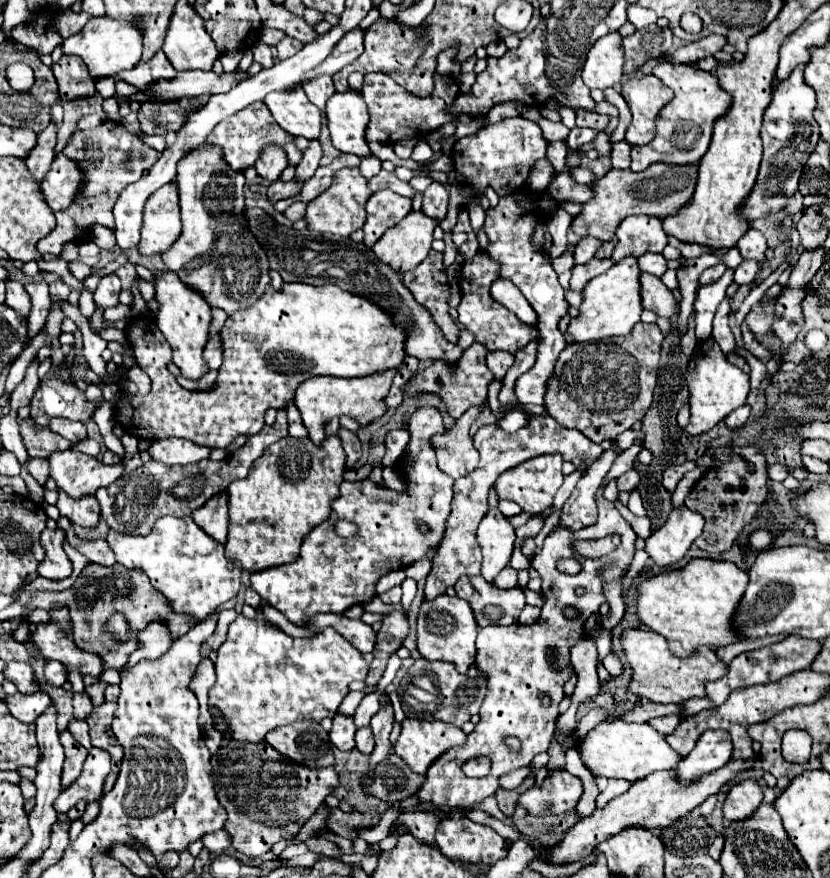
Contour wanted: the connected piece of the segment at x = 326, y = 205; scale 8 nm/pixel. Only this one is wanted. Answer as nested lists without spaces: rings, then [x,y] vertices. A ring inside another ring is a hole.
[[[342,168],[334,180],[334,184],[320,194],[316,200],[312,200],[308,204],[308,212],[306,212],[306,222],[308,228],[314,232],[322,232],[322,234],[338,234],[348,238],[352,232],[360,230],[364,226],[366,220],[366,200],[372,196],[372,190],[368,188],[366,178],[360,174],[358,168]]]

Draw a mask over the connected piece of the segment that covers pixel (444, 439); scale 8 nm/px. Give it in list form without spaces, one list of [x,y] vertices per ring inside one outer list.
[[[470,408],[452,424],[452,428],[432,436],[430,440],[438,458],[438,468],[452,478],[466,476],[478,464],[478,452],[472,446],[472,438],[468,434],[470,424],[476,420],[478,412],[480,408]]]

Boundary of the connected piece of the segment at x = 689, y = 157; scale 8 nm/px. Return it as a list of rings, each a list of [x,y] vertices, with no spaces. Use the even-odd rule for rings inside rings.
[[[658,64],[652,70],[654,76],[658,76],[666,86],[672,88],[674,100],[668,104],[668,108],[662,108],[660,120],[656,120],[656,138],[652,144],[632,148],[632,170],[646,170],[654,162],[666,162],[666,164],[694,164],[698,162],[712,138],[712,126],[714,122],[728,112],[732,106],[732,98],[728,92],[724,92],[718,84],[718,78],[710,72],[704,72],[692,64]]]

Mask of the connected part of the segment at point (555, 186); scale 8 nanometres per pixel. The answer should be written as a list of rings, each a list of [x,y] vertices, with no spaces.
[[[580,150],[568,152],[566,156],[566,164],[562,168],[562,172],[554,174],[550,186],[546,188],[546,194],[552,194],[552,198],[562,204],[562,202],[576,202],[576,204],[584,204],[588,200],[594,198],[594,190],[588,188],[586,184],[578,184],[572,178],[572,170],[580,166]]]

